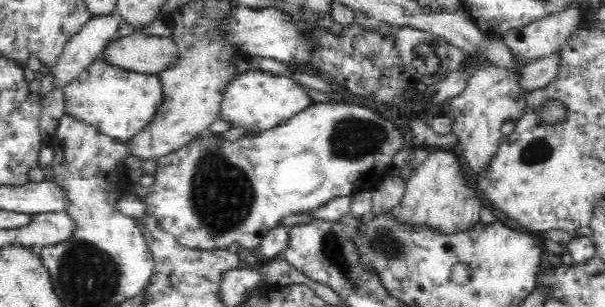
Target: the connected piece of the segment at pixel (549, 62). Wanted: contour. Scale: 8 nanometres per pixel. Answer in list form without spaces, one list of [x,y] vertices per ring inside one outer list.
[[[559,52],[540,56],[532,60],[523,70],[523,78],[518,80],[525,90],[534,91],[541,89],[556,78],[561,66],[561,55]]]

